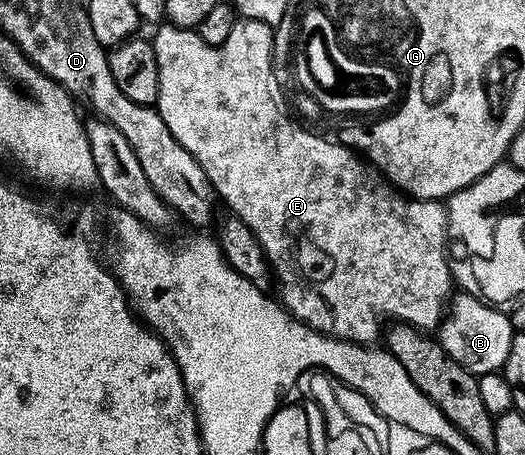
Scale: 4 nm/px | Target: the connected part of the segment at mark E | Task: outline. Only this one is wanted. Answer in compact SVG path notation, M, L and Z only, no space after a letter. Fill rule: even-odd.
M238 20L231 28L231 36L221 46L207 44L193 28L182 28L164 24L151 34L155 48L155 60L159 68L159 96L155 107L163 120L184 150L203 168L209 185L218 199L220 197L230 206L232 213L241 218L243 224L256 236L258 244L269 262L269 268L276 281L281 281L285 291L279 295L279 301L294 318L307 323L312 330L347 342L373 344L382 337L385 318L397 322L406 322L416 326L422 332L433 332L440 327L441 319L447 309L447 303L454 293L453 274L449 271L451 258L445 255L445 234L447 238L447 210L440 201L422 200L406 196L394 188L372 165L366 164L348 145L340 146L337 142L328 142L301 126L296 126L291 119L285 118L285 110L277 103L273 95L273 34L271 26L265 22Z

